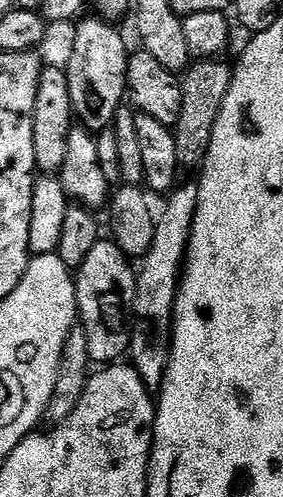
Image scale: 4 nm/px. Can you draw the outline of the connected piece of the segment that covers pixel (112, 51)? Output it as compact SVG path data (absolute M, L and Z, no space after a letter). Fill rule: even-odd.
M102 18L87 19L80 19L74 25L75 41L71 44L71 57L65 63L65 71L69 78L69 98L74 119L88 132L97 134L114 125L115 115L124 103L129 51L114 23Z

